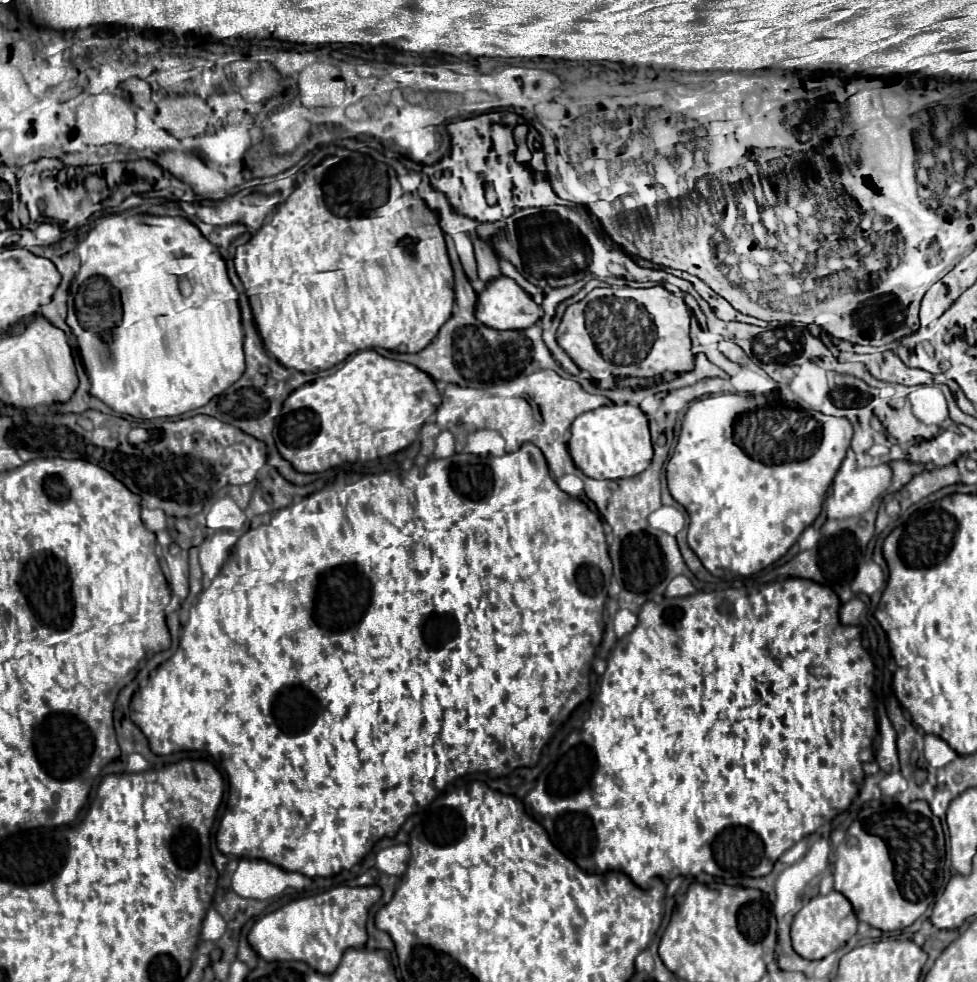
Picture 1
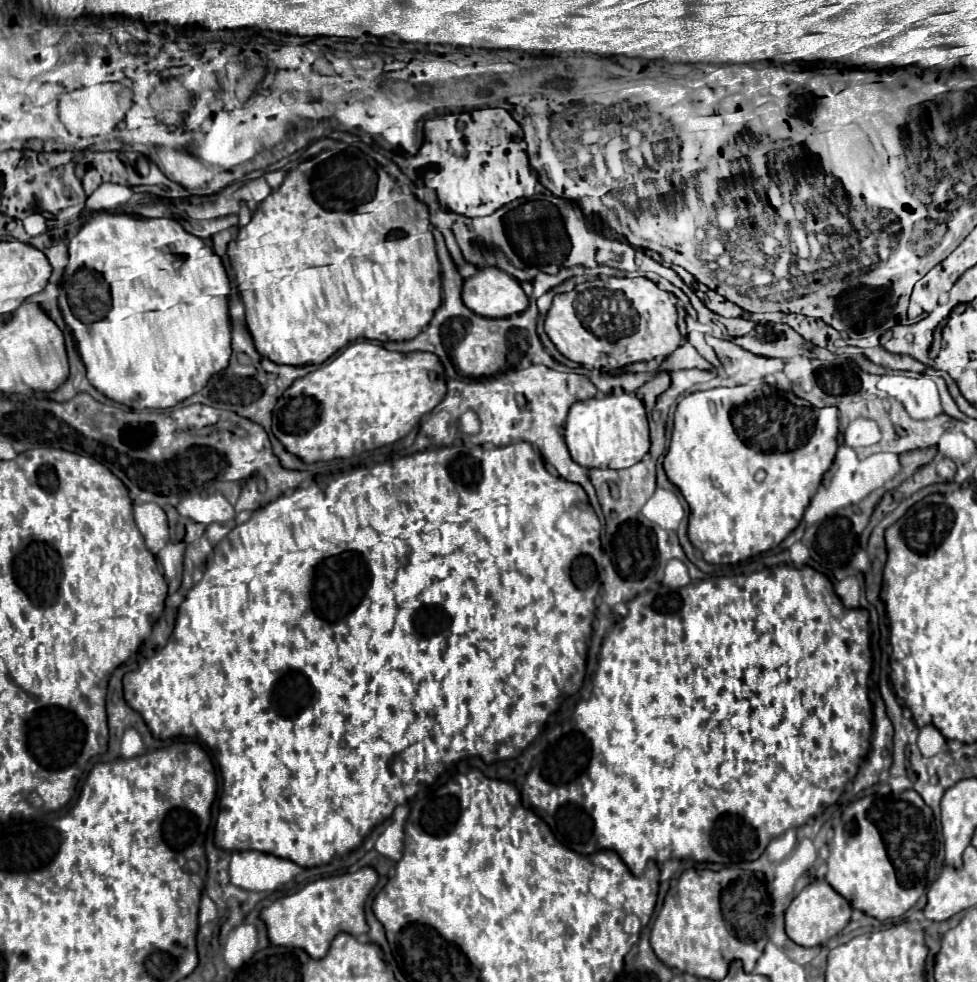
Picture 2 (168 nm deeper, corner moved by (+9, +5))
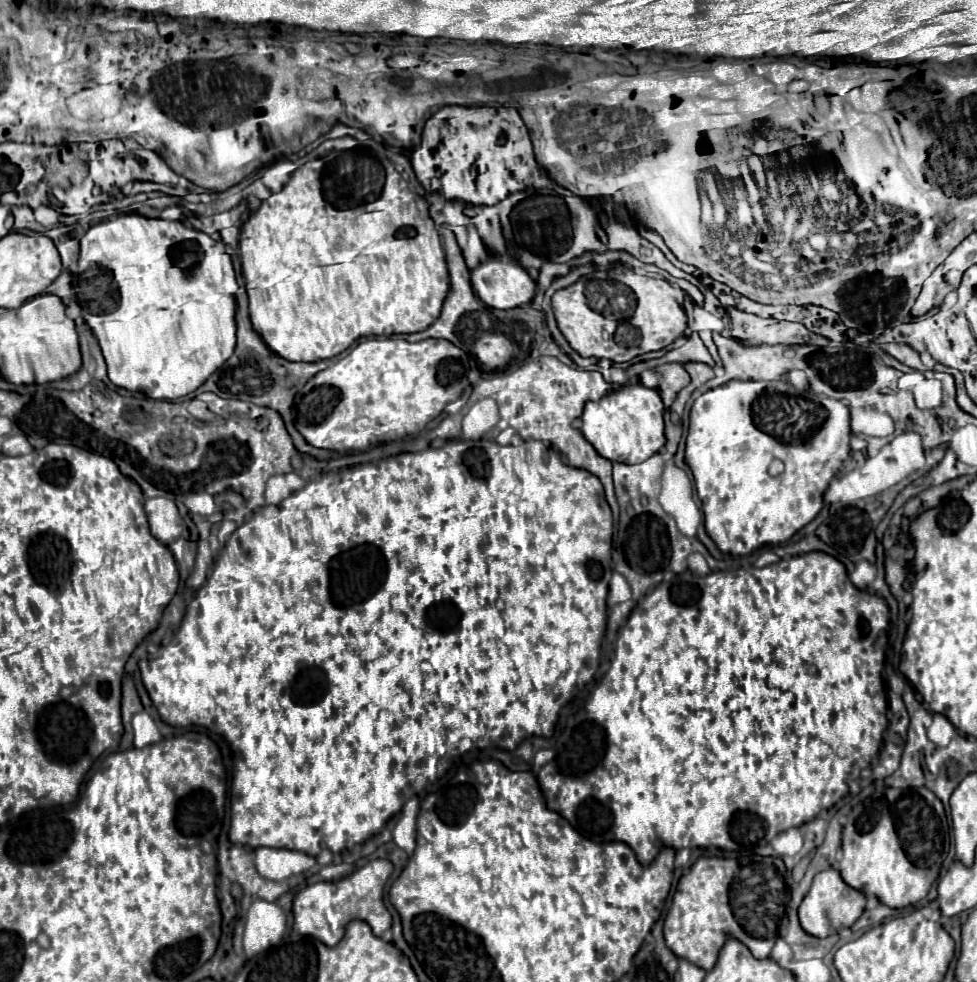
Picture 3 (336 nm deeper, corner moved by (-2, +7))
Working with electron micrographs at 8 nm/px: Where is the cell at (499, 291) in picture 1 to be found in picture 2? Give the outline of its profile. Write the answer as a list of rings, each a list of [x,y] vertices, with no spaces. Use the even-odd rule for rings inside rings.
[[[484,267],[474,277],[466,279],[462,299],[476,315],[490,319],[510,317],[528,307],[528,297],[520,283],[498,267]]]

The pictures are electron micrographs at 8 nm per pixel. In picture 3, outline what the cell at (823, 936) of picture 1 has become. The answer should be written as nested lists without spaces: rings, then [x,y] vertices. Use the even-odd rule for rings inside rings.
[[[827,869],[815,875],[809,893],[805,895],[803,903],[799,905],[799,921],[801,927],[815,937],[829,937],[839,933],[845,927],[851,927],[865,909],[865,895],[857,889],[851,889],[839,875],[837,869]]]

